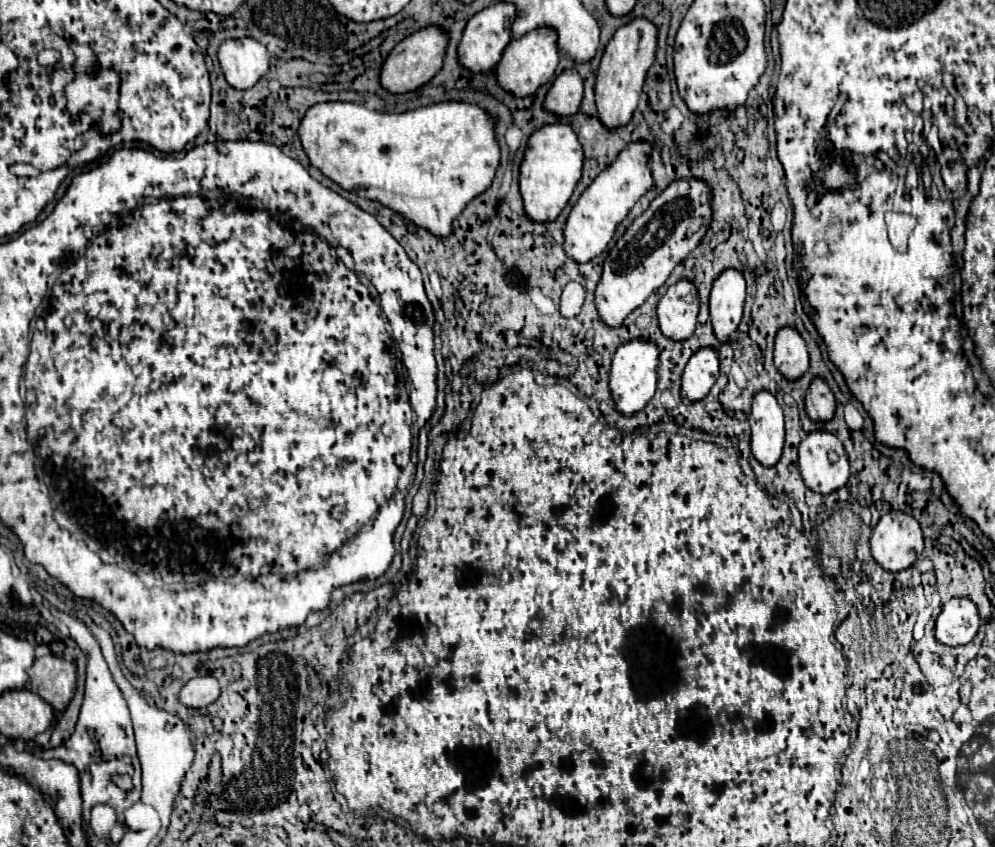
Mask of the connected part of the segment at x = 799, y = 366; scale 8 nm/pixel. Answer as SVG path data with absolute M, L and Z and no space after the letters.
M783 327L775 337L775 367L787 379L795 381L809 369L809 353L797 329Z

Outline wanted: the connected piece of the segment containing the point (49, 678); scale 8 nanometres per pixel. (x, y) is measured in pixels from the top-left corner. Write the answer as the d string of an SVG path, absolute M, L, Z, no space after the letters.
M43 655L35 659L27 675L35 695L47 701L55 711L65 711L77 683L77 671L73 663L57 655Z

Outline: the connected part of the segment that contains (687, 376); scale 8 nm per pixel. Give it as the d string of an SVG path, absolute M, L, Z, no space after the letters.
M711 347L699 349L685 365L681 375L681 399L701 401L711 391L713 383L719 377L719 359L717 351Z

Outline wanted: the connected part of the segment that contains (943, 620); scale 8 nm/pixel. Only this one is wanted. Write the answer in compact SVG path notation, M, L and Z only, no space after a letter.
M959 597L949 599L937 621L935 621L935 639L941 645L965 645L969 643L979 629L979 613L971 599Z

